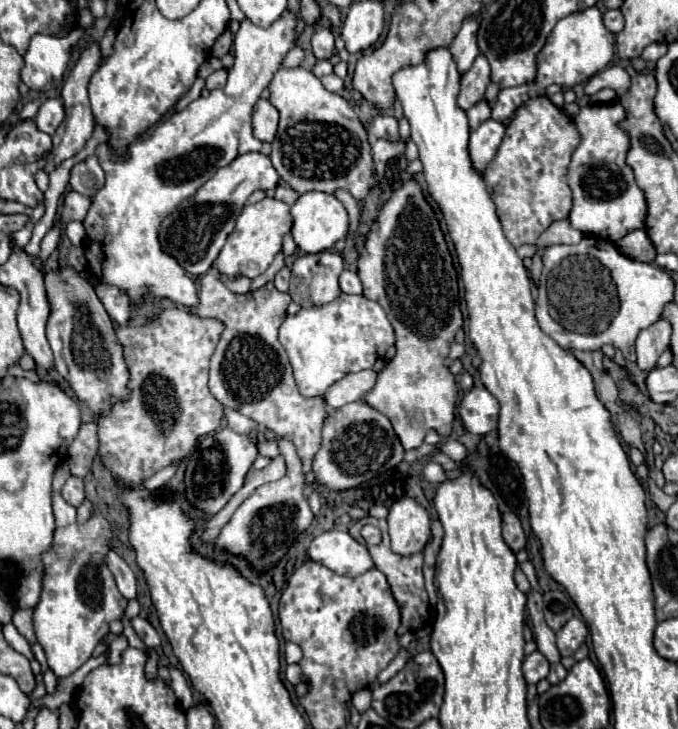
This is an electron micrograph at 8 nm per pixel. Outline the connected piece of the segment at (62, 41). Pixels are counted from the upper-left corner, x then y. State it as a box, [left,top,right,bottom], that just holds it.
[22,27,85,91]

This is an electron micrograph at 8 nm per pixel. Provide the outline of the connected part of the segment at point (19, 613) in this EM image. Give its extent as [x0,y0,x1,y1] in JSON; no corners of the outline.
[12,609,36,643]

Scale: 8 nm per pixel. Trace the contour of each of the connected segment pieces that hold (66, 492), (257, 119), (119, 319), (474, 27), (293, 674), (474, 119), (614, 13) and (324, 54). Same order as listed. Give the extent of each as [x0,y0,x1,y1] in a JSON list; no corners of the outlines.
[[62,477,84,507],[252,99,278,141],[96,285,132,325],[450,15,480,73],[286,665,306,685],[468,99,490,129],[604,9,624,33],[312,23,334,59]]

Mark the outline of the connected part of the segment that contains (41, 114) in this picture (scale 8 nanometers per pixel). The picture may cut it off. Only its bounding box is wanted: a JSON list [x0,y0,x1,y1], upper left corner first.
[36,97,64,133]

